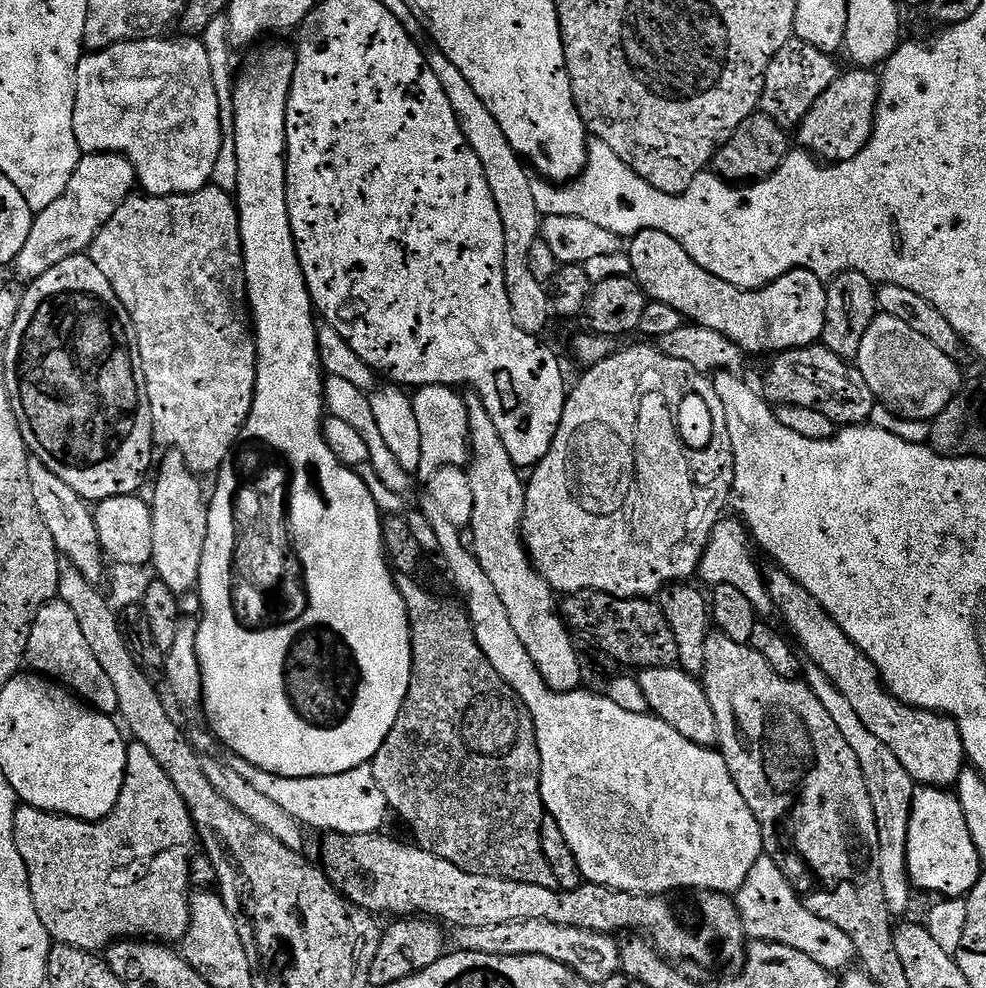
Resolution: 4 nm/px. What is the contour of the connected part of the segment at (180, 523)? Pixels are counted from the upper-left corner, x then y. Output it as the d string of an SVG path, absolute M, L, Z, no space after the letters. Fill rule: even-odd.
M168 450L164 461L159 461L155 473L156 485L152 488L150 505L154 526L154 546L151 564L156 568L157 577L170 590L185 594L200 583L202 550L206 546L208 529L209 497L206 488L199 484L197 473L188 467L186 458L178 450Z

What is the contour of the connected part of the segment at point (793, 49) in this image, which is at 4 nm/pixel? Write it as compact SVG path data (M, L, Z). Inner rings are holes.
M790 39L778 54L770 62L764 79L764 89L760 95L759 111L764 112L774 122L778 122L785 130L795 129L810 114L810 106L830 90L830 82L840 77L841 69L831 55L818 46L810 46L810 42L802 42L798 39Z

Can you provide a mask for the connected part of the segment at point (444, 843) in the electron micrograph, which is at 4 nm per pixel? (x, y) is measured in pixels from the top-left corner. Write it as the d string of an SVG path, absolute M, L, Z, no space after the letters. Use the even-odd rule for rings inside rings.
M396 576L396 585L406 602L408 621L412 631L412 673L410 674L410 686L406 698L402 702L402 710L376 757L370 761L370 767L374 774L374 782L378 782L382 794L386 794L386 802L393 813L396 812L412 827L411 839L422 849L430 854L438 854L438 858L446 858L446 862L454 862L467 872L477 872L483 876L500 876L504 880L514 882L530 882L534 886L556 887L556 879L550 870L550 862L542 854L542 842L540 841L540 827L546 815L542 794L540 793L540 751L536 745L536 727L532 716L528 713L528 707L524 705L520 695L512 689L496 673L486 654L478 646L474 638L472 623L468 613L464 611L459 603L451 604L448 600L439 600L436 596L424 592L424 588L418 582L416 576Z

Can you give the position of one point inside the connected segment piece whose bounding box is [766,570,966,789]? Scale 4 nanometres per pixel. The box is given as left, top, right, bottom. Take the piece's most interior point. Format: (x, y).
(929, 744)

